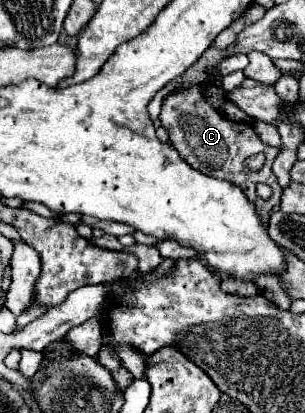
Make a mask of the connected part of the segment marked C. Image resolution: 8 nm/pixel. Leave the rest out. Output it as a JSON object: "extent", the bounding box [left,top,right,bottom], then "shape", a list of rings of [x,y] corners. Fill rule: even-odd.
{"extent":[160,83,282,223],"shape":[[[200,83],[182,87],[182,89],[174,91],[172,95],[168,95],[162,103],[160,121],[162,121],[162,127],[170,135],[170,145],[182,155],[182,159],[188,165],[192,165],[196,171],[200,171],[204,175],[224,179],[224,181],[238,185],[246,193],[246,197],[250,197],[250,201],[256,203],[256,209],[258,209],[262,221],[268,223],[268,213],[280,205],[280,197],[282,197],[282,187],[278,185],[276,175],[272,173],[272,161],[278,155],[276,147],[262,143],[252,127],[248,129],[246,125],[242,125],[238,121],[230,121],[218,109],[214,109],[206,101],[206,95],[204,95]],[[256,153],[266,155],[266,161],[260,171],[254,171],[246,165],[246,159],[250,159]],[[258,183],[266,183],[272,187],[274,193],[270,199],[262,199],[256,195]]]}

